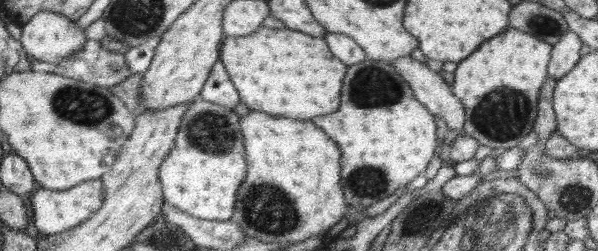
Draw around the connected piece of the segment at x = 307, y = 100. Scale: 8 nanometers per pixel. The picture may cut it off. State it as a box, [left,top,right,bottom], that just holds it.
[220,26,347,120]

